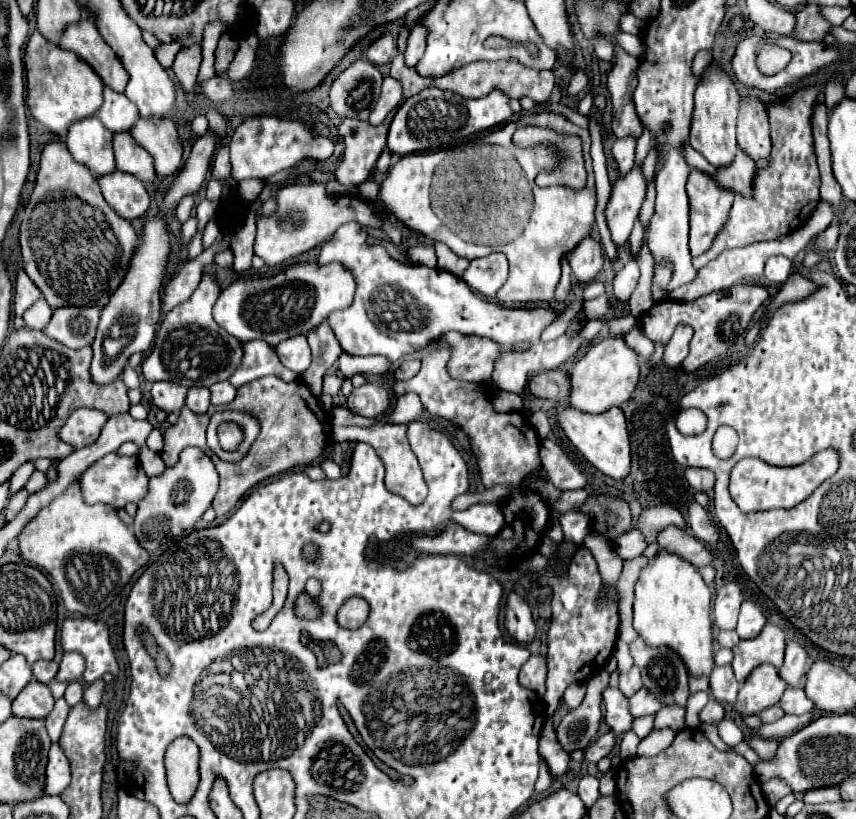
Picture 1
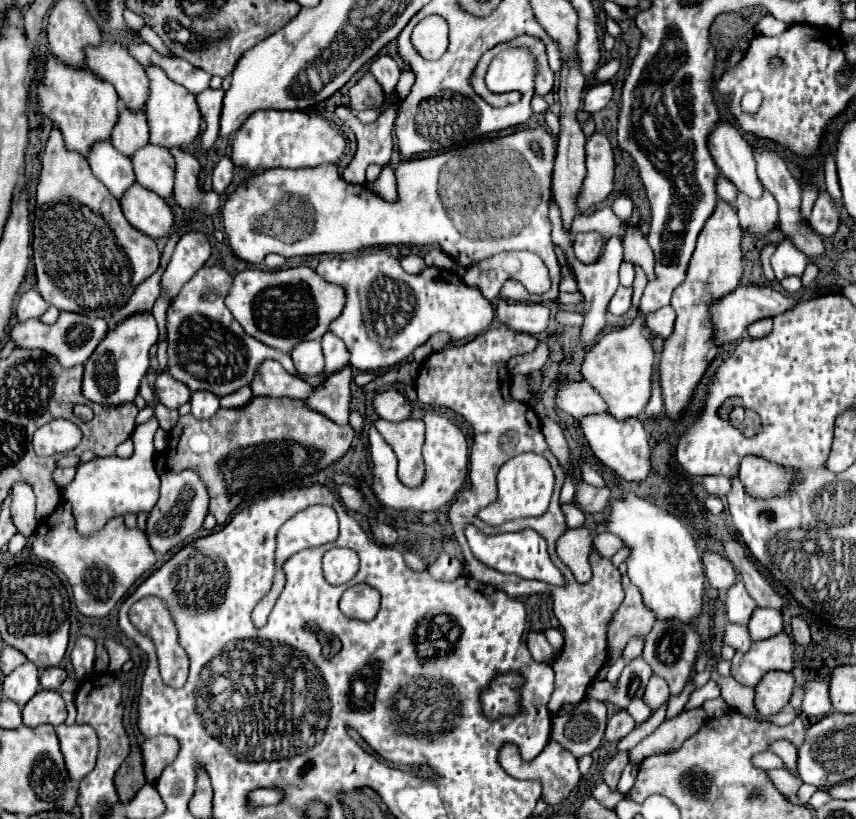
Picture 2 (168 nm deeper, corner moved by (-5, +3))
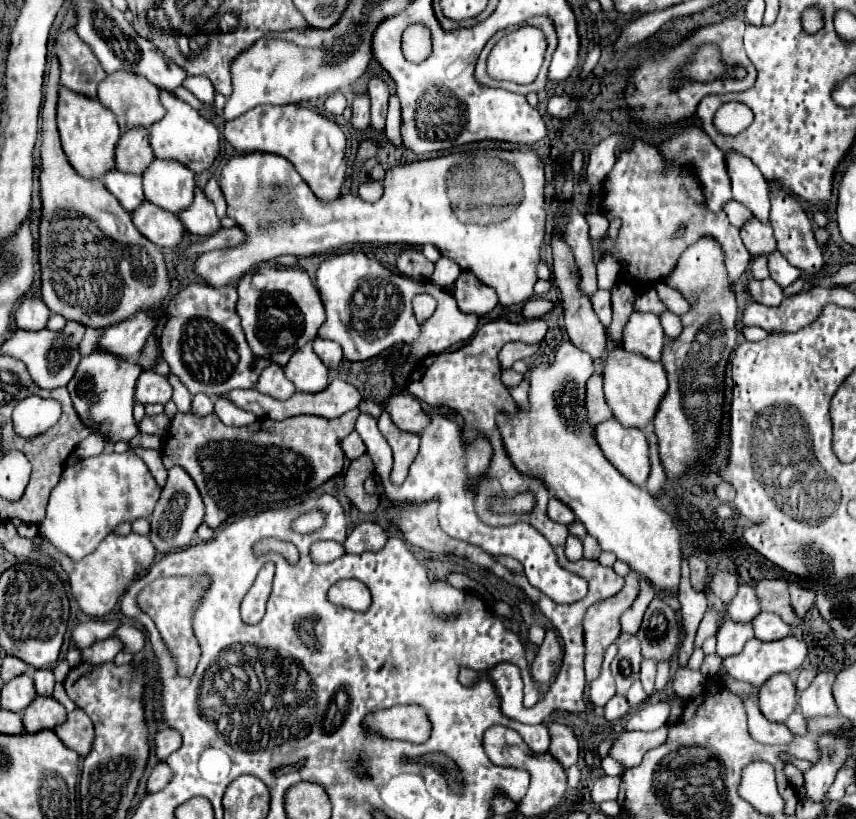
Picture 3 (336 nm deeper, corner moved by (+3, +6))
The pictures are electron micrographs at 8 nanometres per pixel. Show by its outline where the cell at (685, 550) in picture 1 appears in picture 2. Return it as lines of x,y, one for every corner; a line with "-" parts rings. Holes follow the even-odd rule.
706,553
702,557
702,561
704,561
706,579
708,579
710,587
716,589
718,593
726,593
736,583
734,565
726,557
722,557
718,553

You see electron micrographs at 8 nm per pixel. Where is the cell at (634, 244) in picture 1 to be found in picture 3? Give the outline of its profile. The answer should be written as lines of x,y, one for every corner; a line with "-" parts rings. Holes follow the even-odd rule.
612,346
608,350
606,360
602,362
604,376
604,394
606,402
614,412
614,418
622,426
634,426
644,430
654,418
662,396
668,390
666,372
660,362
652,364
652,360
644,360
644,356
636,356
636,352
628,352
622,346

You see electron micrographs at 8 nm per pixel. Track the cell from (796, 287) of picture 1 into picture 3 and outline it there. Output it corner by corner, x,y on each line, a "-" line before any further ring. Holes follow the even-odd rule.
746,326
746,328
742,328
742,334
750,342
758,342
758,340
766,338
766,330
760,328
760,326

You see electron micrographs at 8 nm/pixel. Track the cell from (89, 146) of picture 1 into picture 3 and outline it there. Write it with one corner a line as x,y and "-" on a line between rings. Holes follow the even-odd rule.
110,168
108,172
104,172
102,182
128,212
132,212
144,200
140,176
132,176
128,172
120,172
118,168

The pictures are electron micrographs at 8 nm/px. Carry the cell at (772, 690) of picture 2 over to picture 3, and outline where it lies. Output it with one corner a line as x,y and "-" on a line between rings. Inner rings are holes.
790,674
770,676
758,688
758,706
772,722
784,722
796,710
796,686

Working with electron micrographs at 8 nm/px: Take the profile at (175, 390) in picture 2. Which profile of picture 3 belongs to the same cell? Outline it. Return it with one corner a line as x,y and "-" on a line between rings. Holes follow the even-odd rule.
154,370
142,372
136,382
136,400
140,404
166,404
172,398
172,386
166,376
156,374

